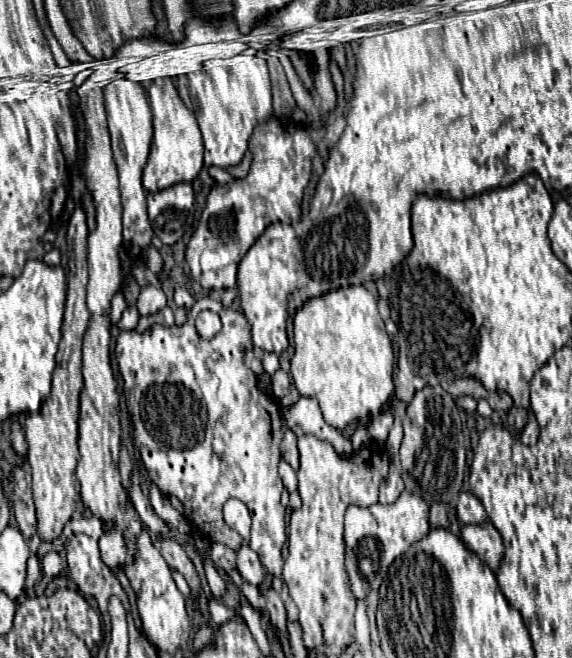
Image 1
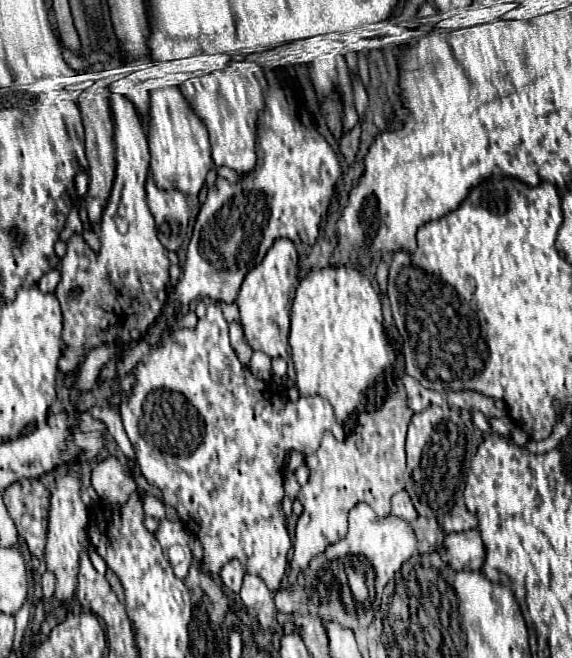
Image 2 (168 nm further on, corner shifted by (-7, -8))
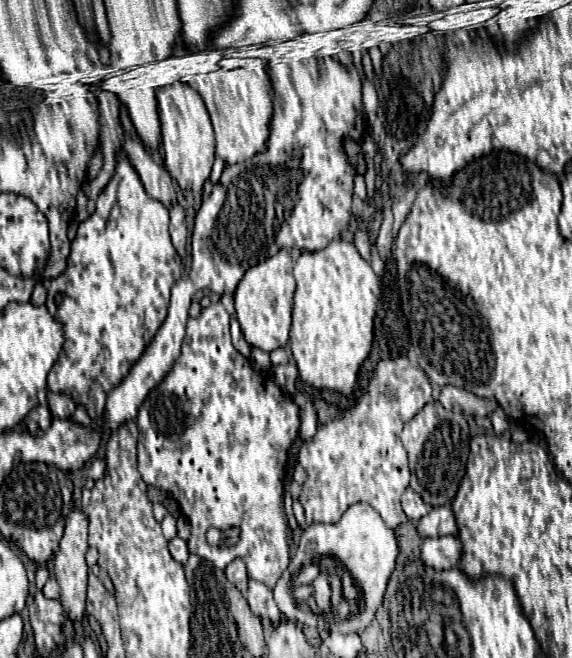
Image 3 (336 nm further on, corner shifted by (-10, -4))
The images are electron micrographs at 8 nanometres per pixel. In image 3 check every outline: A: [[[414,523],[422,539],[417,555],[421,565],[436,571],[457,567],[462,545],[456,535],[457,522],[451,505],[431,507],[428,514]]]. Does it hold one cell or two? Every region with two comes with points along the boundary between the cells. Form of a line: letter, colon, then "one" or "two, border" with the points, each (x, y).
A: two, border (455, 534), (435, 537), (427, 536), (422, 539)

